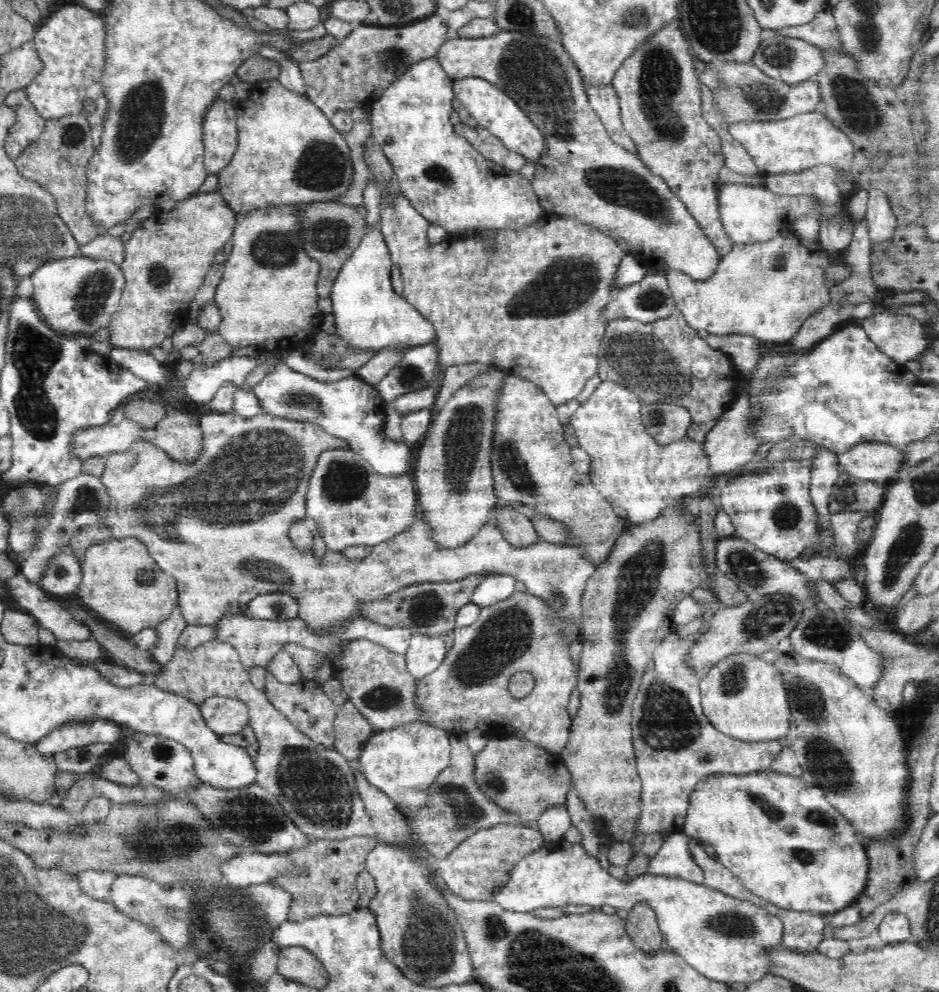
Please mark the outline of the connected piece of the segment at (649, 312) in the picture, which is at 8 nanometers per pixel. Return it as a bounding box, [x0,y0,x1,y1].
[604,268,677,324]

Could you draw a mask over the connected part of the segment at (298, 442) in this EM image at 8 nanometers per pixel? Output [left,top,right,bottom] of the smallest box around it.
[77,411,597,635]

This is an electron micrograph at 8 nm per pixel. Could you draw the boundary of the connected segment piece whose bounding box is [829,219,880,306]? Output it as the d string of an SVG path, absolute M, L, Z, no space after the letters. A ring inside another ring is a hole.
M866 219L854 224L853 238L846 249L845 264L850 266L851 274L829 288L830 301L842 306L872 302L880 288L871 274L872 241Z

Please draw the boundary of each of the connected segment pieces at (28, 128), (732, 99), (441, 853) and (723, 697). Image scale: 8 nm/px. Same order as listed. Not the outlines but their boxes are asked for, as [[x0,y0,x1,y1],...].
[[6,89,46,159],[714,62,822,128],[411,732,536,861],[701,654,791,742]]

